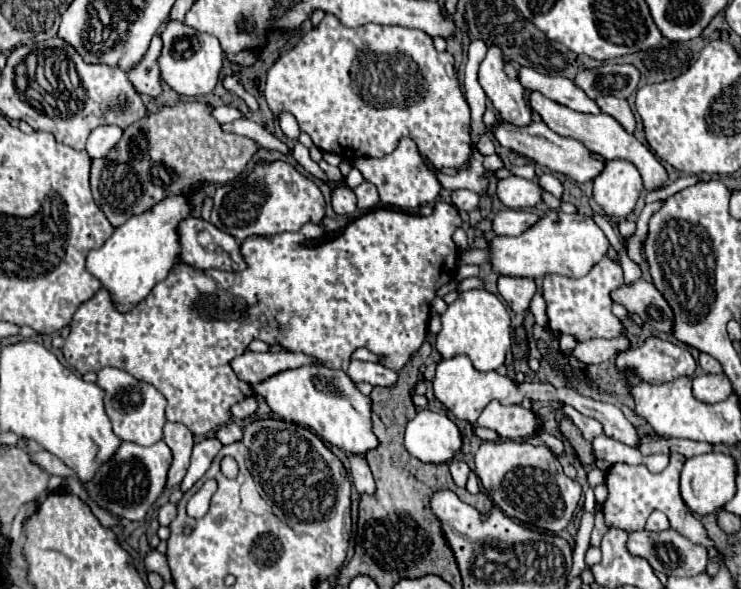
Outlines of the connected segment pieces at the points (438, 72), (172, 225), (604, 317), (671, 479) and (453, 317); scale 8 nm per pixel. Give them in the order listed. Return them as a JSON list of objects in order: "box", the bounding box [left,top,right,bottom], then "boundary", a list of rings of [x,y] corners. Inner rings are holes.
[{"box":[265,14,471,170],"boundary":[[[325,14],[319,26],[305,32],[303,38],[297,42],[297,46],[291,48],[285,56],[281,56],[273,64],[273,68],[267,74],[265,98],[275,120],[279,120],[279,116],[285,112],[293,114],[295,120],[299,122],[301,132],[307,132],[317,148],[321,148],[323,152],[345,156],[345,160],[355,160],[363,156],[383,158],[395,150],[397,142],[403,136],[411,136],[417,142],[419,152],[439,170],[443,166],[459,170],[461,166],[467,164],[471,154],[469,104],[461,92],[457,70],[453,66],[453,56],[449,52],[437,52],[433,46],[433,40],[421,30],[411,30],[405,26],[381,26],[381,24],[363,24],[359,28],[347,28],[341,24],[341,20],[335,14]],[[361,52],[375,52],[385,58],[395,54],[409,56],[417,64],[419,72],[427,82],[425,92],[415,98],[409,98],[407,106],[395,106],[387,102],[377,104],[377,100],[361,98],[351,74],[353,66],[357,66],[357,56]]]},{"box":[87,192,191,310],"boundary":[[[185,192],[167,196],[151,210],[131,216],[123,226],[115,228],[113,236],[101,248],[89,252],[87,270],[111,292],[119,310],[131,310],[153,290],[155,284],[167,278],[181,252],[179,226],[187,218],[191,218],[189,196],[185,196]]]},{"box":[543,256,627,342],"boundary":[[[607,256],[599,264],[595,264],[587,276],[577,280],[559,274],[547,274],[543,278],[543,298],[547,300],[549,328],[559,330],[561,334],[569,334],[577,342],[585,342],[591,338],[627,336],[627,328],[611,312],[611,292],[619,286],[623,286],[623,270],[617,262],[611,262]]]},{"box":[603,452,717,556],"boundary":[[[671,452],[669,454],[669,466],[665,468],[665,472],[653,474],[647,470],[647,466],[639,464],[639,466],[629,466],[629,464],[613,464],[605,476],[605,484],[609,490],[609,496],[603,504],[603,516],[605,516],[605,524],[609,528],[620,528],[625,532],[635,532],[645,529],[645,524],[653,512],[653,510],[661,510],[669,522],[671,528],[677,530],[681,536],[689,538],[695,544],[707,546],[709,548],[709,556],[713,556],[717,550],[713,548],[713,542],[707,538],[707,532],[703,528],[703,524],[687,510],[685,502],[681,500],[679,494],[679,472],[685,464],[685,456]]]},{"box":[435,290,511,372],"boundary":[[[467,290],[449,304],[447,312],[441,314],[443,328],[437,334],[435,348],[443,358],[469,356],[477,372],[497,370],[505,362],[505,354],[511,348],[511,322],[503,302],[487,290]]]}]

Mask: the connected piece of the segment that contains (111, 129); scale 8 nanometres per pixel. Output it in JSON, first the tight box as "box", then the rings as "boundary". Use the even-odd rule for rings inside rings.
{"box":[87,126,123,158],"boundary":[[[99,126],[87,140],[87,152],[91,158],[105,158],[107,152],[119,142],[123,130],[119,126]]]}

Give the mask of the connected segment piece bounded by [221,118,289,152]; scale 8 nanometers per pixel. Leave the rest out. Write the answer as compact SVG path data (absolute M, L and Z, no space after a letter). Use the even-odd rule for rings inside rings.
M235 120L235 122L229 122L229 124L223 124L221 130L225 132L231 132L231 134L239 134L239 136L247 136L251 140L255 140L259 146L263 148L275 148L279 152L287 152L287 144L281 142L279 138L275 138L273 134L269 134L261 124L253 122L253 120Z

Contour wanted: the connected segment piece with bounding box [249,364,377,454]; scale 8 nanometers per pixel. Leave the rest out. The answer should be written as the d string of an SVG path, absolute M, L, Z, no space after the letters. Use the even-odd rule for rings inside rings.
M305 364L301 368L277 372L265 378L263 382L249 386L257 396L265 398L267 406L281 420L311 428L321 440L339 446L343 452L365 454L367 450L377 446L377 438L371 432L371 400L355 388L355 384L345 372L343 372L343 390L341 390L337 374L339 370L327 366Z

